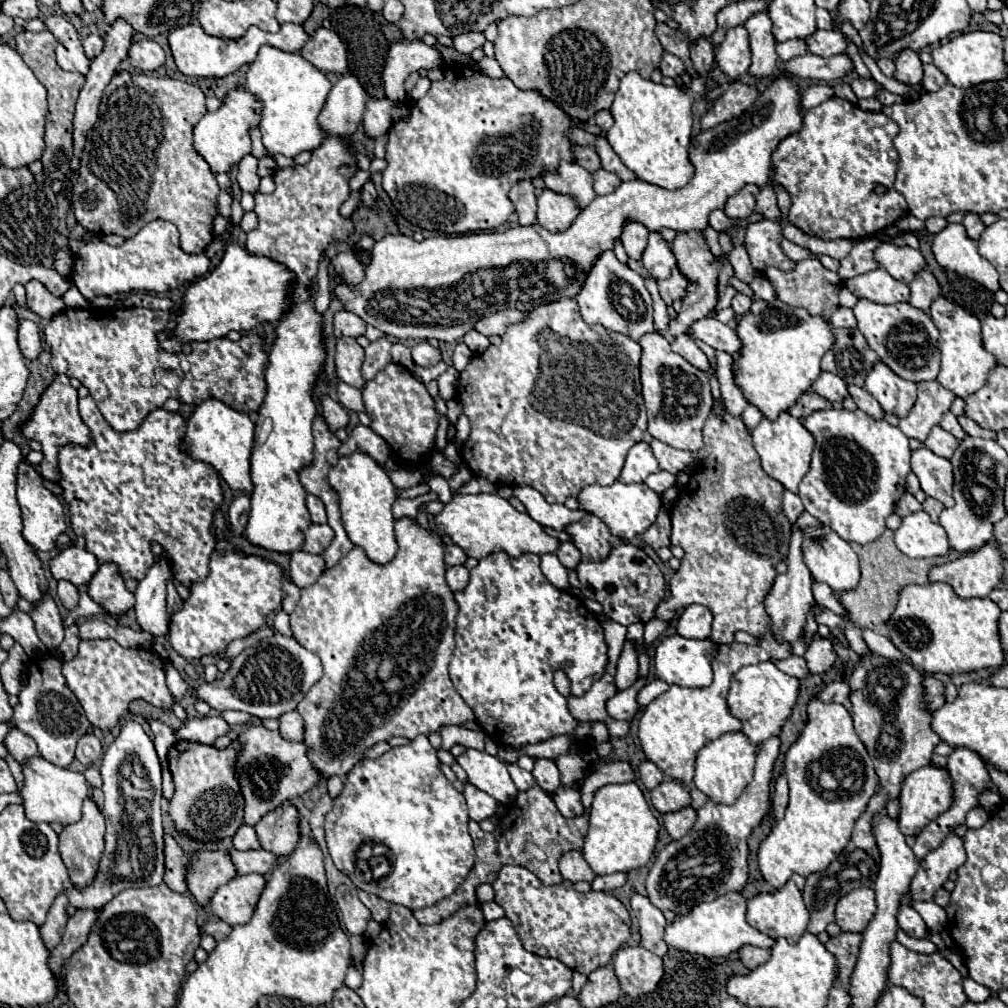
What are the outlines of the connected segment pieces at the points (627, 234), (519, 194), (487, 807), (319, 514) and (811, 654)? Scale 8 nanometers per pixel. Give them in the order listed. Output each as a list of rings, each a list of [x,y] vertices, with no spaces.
[[[629,220],[623,224],[621,242],[623,242],[629,258],[635,258],[635,260],[641,258],[645,246],[647,246],[647,234],[649,234],[649,230],[641,222]]]
[[[519,180],[517,184],[513,184],[511,192],[509,192],[509,200],[515,206],[515,212],[519,216],[519,224],[521,226],[531,226],[537,222],[537,204],[535,204],[535,186],[531,184],[531,180]]]
[[[465,782],[463,796],[465,796],[465,800],[467,800],[467,808],[469,808],[469,818],[471,818],[471,820],[481,822],[481,820],[485,820],[485,818],[495,816],[499,802],[497,802],[493,796],[481,792],[479,788],[475,788],[475,786],[469,784],[469,782]]]
[[[307,496],[307,510],[311,514],[311,522],[313,524],[325,524],[327,522],[327,516],[325,516],[325,506],[323,502],[319,502],[319,498],[315,496]]]
[[[817,638],[815,642],[811,642],[811,646],[805,652],[805,660],[807,660],[811,674],[827,672],[837,660],[837,654],[833,650],[831,640],[829,638]]]

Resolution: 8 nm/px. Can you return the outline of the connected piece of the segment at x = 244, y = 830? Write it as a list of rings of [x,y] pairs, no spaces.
[[[241,824],[239,830],[233,836],[233,848],[237,848],[237,850],[255,850],[255,848],[259,848],[255,828],[247,826],[247,824]]]

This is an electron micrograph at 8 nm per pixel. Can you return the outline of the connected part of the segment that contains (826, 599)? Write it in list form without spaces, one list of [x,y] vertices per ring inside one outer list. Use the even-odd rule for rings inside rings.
[[[813,582],[813,596],[815,596],[815,600],[817,600],[819,604],[823,604],[825,608],[829,608],[829,610],[835,612],[837,616],[841,616],[841,620],[847,618],[845,608],[841,606],[841,602],[835,598],[833,590],[831,590],[827,584],[823,584],[823,582]]]

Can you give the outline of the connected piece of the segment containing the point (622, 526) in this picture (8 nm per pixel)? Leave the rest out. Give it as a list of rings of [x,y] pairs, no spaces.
[[[615,482],[613,486],[593,484],[583,488],[577,500],[579,510],[589,512],[599,520],[603,520],[615,538],[623,540],[627,532],[627,542],[637,542],[637,538],[655,522],[657,512],[661,510],[661,498],[647,484],[623,484],[623,482]]]

